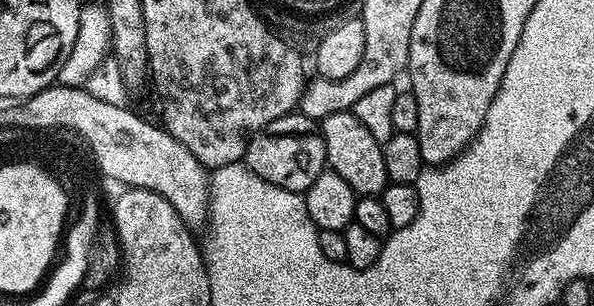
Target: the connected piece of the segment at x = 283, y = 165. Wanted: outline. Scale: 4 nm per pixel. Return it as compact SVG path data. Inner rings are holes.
M290 113L271 121L271 125L254 135L247 145L243 162L255 174L263 177L263 181L279 185L279 189L304 193L315 177L327 169L326 157L327 145L321 136L320 126L306 115Z

